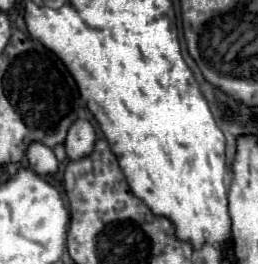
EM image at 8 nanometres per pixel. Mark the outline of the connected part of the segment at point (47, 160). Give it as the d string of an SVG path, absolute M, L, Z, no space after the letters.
M31 143L27 149L29 165L39 175L53 175L57 171L57 159L53 155L53 149L43 143Z

